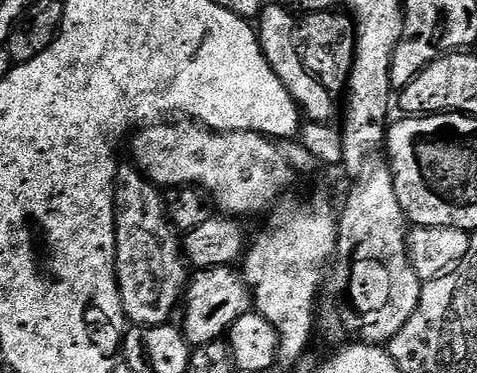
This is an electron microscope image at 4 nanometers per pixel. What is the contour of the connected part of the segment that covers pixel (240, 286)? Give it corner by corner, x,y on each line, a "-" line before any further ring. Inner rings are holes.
234,266
205,267
190,276
185,298
181,303
181,330
192,348
222,340
245,313
253,310
253,291

